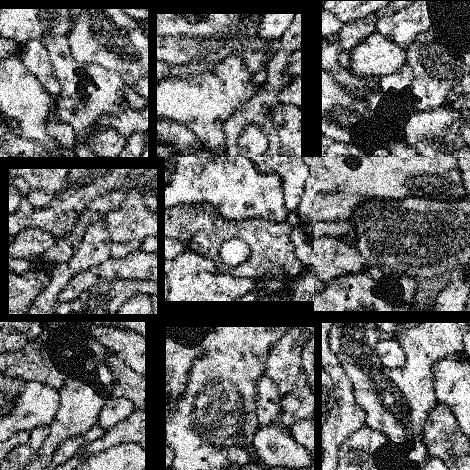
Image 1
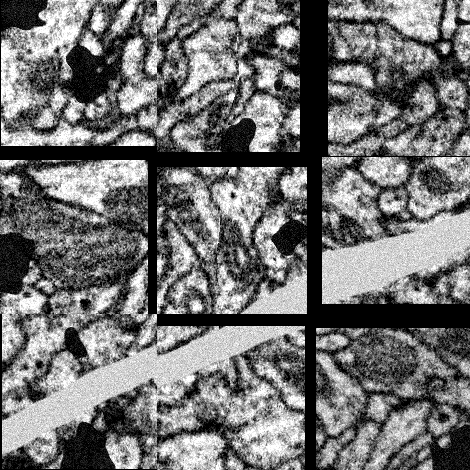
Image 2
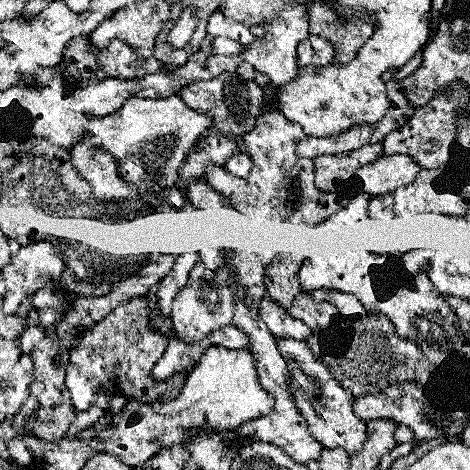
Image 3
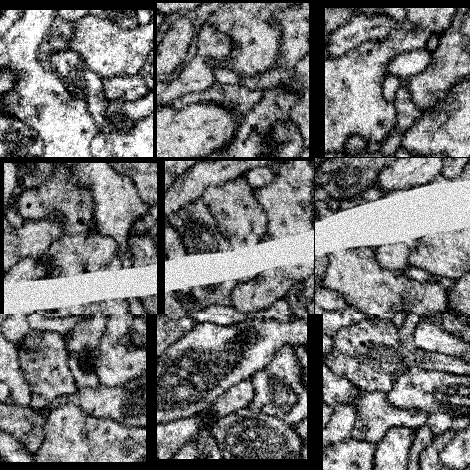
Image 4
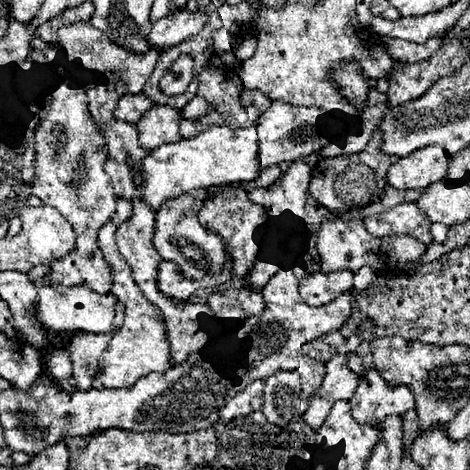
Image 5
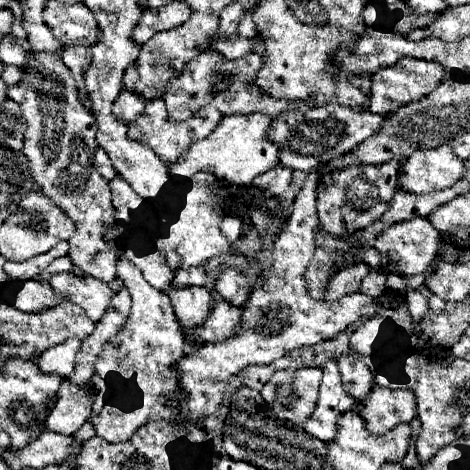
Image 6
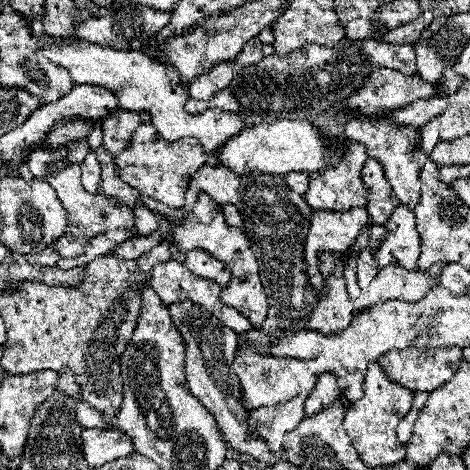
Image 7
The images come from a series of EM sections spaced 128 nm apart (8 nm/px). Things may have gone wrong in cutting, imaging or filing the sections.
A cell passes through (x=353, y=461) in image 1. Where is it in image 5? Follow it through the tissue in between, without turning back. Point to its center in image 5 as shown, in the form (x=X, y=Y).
(x=180, y=238)

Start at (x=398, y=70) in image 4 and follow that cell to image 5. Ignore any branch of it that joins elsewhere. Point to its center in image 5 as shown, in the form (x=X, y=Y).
(x=318, y=27)

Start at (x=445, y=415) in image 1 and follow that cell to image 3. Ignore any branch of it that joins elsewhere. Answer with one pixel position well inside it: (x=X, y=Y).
(x=282, y=280)

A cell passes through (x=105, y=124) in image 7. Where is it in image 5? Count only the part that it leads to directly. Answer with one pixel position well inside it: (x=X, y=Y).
(x=131, y=108)

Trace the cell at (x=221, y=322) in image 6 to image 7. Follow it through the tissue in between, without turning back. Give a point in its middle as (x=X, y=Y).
(x=308, y=344)

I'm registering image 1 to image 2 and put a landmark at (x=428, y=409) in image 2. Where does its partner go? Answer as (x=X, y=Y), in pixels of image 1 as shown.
(x=94, y=405)

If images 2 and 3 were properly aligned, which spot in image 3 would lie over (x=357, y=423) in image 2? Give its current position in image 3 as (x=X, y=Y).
(x=337, y=424)

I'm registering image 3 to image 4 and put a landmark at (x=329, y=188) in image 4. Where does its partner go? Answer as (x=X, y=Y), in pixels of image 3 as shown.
(x=322, y=183)

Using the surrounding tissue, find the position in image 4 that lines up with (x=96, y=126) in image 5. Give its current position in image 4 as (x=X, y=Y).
(x=87, y=109)

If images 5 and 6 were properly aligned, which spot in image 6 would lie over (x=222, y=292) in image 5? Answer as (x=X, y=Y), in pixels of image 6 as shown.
(x=220, y=282)

